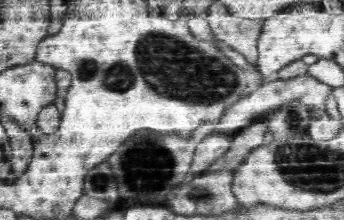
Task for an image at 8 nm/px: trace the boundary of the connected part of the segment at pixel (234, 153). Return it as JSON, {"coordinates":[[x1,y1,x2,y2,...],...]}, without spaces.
{"coordinates":[[254,124,250,128,238,130,232,141,232,146,222,158,218,158,206,172,218,172,218,170,234,170,248,153,264,144,264,124]]}

